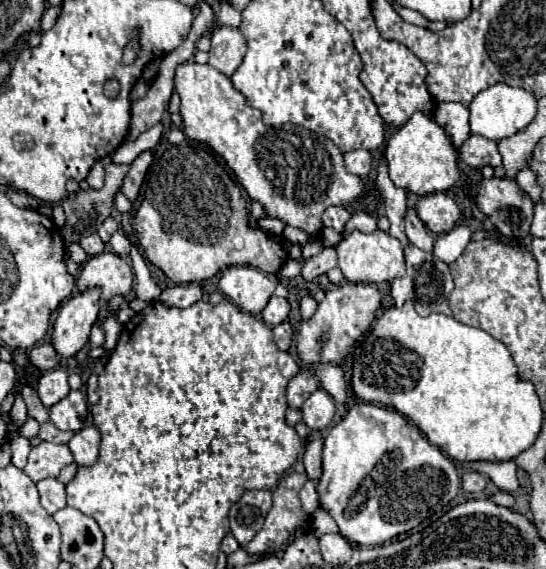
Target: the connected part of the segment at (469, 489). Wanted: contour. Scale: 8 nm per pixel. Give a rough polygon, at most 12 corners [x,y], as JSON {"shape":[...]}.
{"shape":[[470,471],[462,475],[466,493],[480,493],[486,487],[482,473]]}

